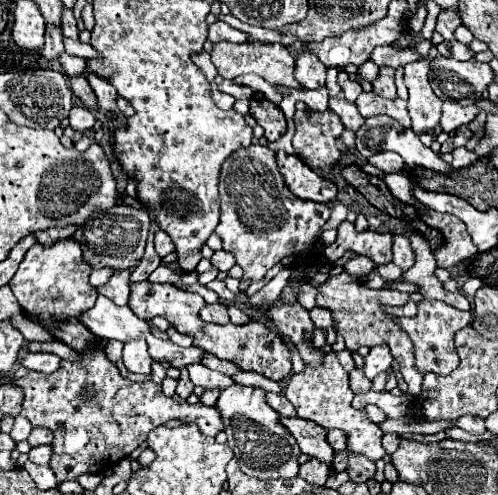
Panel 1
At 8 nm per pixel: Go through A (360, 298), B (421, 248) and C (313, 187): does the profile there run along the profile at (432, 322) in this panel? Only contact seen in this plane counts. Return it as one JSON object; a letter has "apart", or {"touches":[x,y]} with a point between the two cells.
{"A":{"touches":[411,343]},"B":{"touches":[447,303]},"C":"apart"}

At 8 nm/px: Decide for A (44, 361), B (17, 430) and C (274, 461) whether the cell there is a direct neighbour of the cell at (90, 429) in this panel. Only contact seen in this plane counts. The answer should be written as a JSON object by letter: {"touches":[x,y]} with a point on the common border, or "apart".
{"A":{"touches":[47,373]},"B":{"touches":[27,419]},"C":{"touches":[220,417]}}

